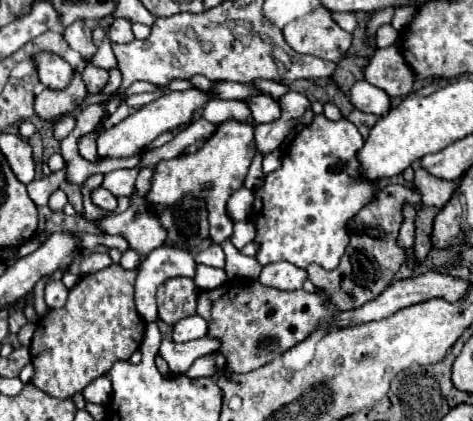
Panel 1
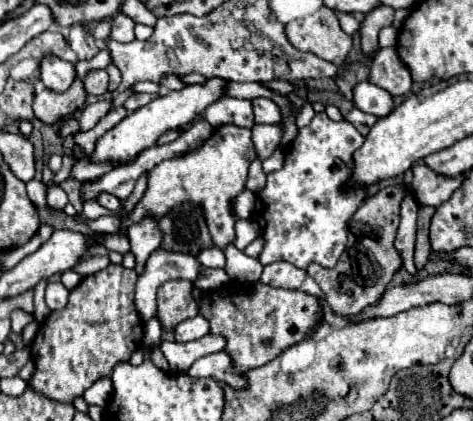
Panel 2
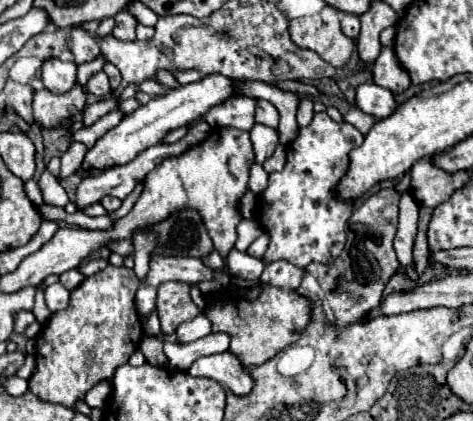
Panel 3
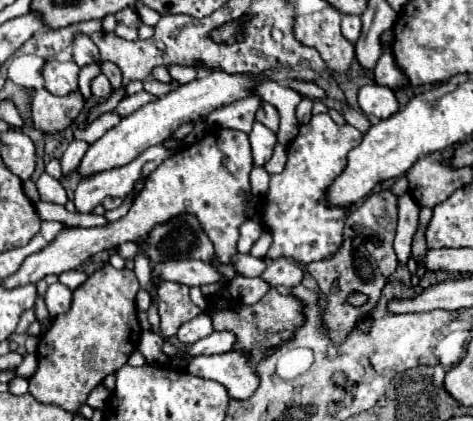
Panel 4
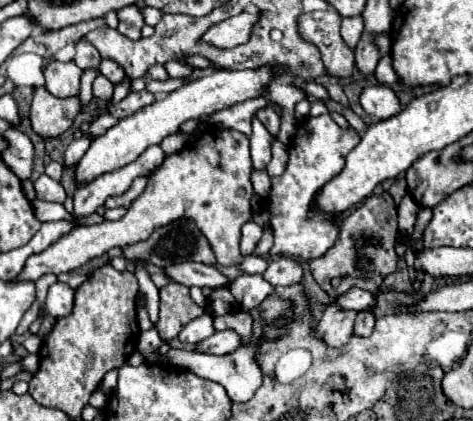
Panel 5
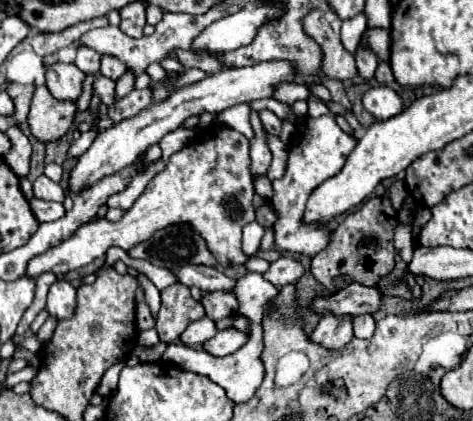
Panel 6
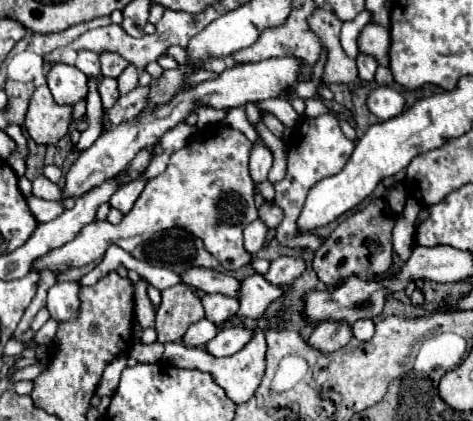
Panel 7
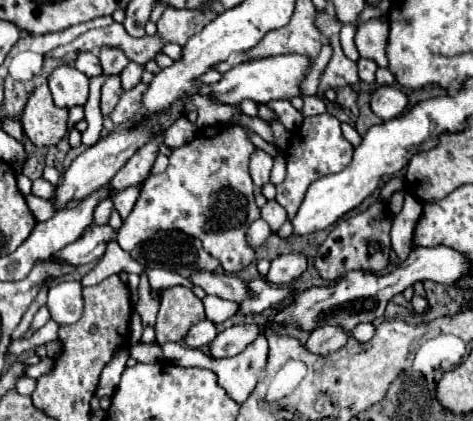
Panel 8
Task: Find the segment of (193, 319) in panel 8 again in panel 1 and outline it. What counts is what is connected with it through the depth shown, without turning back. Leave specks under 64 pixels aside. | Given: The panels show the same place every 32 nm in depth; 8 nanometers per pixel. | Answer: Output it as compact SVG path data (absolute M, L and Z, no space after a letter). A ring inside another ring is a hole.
M188 278L166 280L158 288L158 318L174 326L182 318L196 314L196 284Z

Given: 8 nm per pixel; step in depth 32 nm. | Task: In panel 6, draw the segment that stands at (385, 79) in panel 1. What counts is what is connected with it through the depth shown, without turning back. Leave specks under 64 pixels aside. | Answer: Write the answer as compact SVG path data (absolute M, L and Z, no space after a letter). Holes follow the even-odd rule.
M378 64L378 68L376 68L376 80L378 80L378 84L392 84L394 82L394 74L392 74L392 70L390 70L390 64Z

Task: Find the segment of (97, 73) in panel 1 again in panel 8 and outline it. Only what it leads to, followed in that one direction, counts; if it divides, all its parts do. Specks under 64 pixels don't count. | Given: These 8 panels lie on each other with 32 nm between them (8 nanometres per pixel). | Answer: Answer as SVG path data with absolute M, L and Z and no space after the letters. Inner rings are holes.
M110 76L104 86L102 86L102 98L100 98L100 110L102 116L110 116L122 96L122 84L120 84L120 76Z

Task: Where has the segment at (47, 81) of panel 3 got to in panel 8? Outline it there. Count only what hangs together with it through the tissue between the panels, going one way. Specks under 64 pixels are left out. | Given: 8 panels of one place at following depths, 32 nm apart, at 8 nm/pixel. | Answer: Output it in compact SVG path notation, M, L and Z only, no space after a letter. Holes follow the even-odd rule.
M72 66L56 68L48 78L48 86L58 108L70 110L74 106L84 106L88 100L88 78Z

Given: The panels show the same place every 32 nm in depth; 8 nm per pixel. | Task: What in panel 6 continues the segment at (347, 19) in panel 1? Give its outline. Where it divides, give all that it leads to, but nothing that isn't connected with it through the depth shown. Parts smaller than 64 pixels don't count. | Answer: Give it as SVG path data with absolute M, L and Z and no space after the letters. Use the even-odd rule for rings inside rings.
M364 12L354 16L352 20L342 22L342 44L350 54L356 54L356 48L358 48L364 28L366 28L366 14Z

